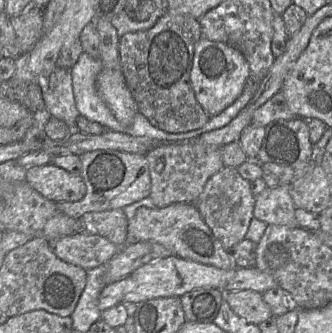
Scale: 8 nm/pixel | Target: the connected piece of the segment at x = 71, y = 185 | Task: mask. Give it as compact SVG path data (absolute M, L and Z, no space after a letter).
M53 163L27 168L25 181L55 203L78 202L87 192L81 175L74 175Z

